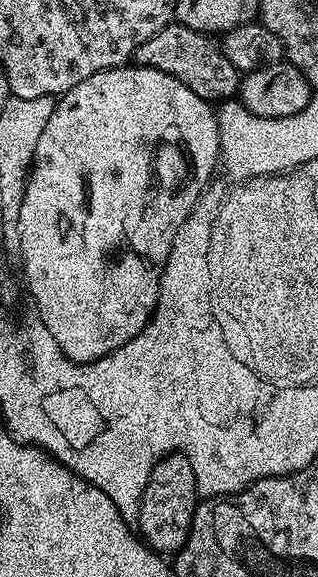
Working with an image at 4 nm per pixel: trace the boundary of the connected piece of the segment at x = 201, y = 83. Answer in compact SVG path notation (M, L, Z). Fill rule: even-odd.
M179 23L162 27L158 35L146 39L146 43L138 47L134 61L141 69L162 71L178 79L178 83L186 83L194 95L209 103L235 98L242 80L240 70L234 67L234 63L230 63L230 59L226 59L219 40Z

